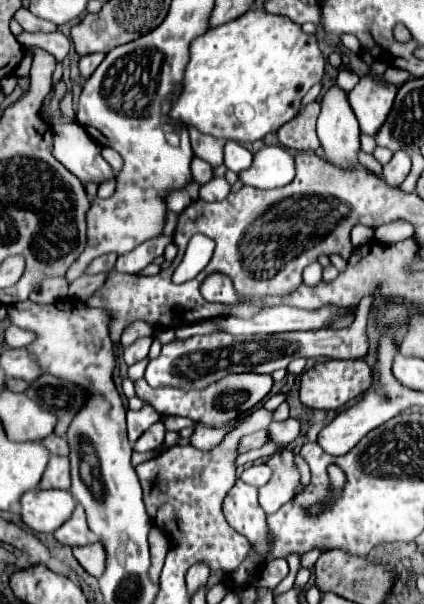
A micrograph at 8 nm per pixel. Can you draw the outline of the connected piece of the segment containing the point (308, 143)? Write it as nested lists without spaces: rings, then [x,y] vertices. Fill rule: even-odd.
[[[314,100],[306,104],[296,118],[278,128],[278,140],[282,146],[296,152],[316,152],[320,140],[316,136],[316,120],[320,114],[320,104]]]

